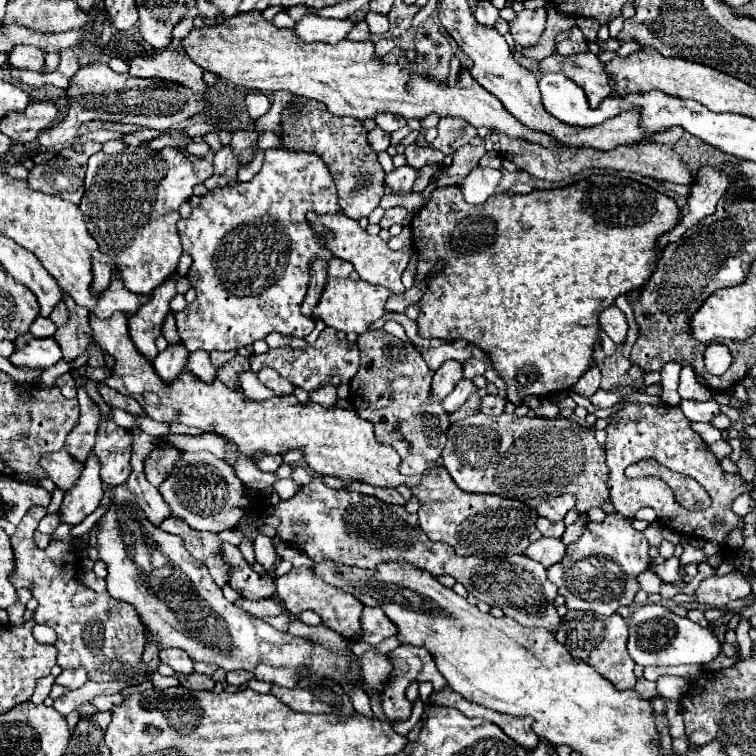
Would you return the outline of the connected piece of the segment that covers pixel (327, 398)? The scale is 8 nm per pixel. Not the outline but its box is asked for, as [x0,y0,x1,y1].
[311,384,339,406]

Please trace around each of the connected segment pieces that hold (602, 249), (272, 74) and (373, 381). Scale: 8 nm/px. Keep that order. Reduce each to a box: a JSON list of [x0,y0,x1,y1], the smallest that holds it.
[[411,174,681,406],[183,10,557,146],[351,330,449,476]]

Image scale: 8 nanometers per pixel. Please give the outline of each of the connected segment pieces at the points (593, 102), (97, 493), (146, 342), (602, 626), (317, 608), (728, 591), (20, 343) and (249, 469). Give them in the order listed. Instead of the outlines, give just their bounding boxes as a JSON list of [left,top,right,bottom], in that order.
[[539,52,615,108],[61,456,103,526],[129,274,179,360],[555,610,637,690],[275,566,363,638],[693,570,751,608],[9,334,63,368],[235,450,277,490]]

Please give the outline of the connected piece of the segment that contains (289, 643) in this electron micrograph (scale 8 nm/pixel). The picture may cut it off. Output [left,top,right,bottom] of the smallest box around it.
[97,486,389,698]

